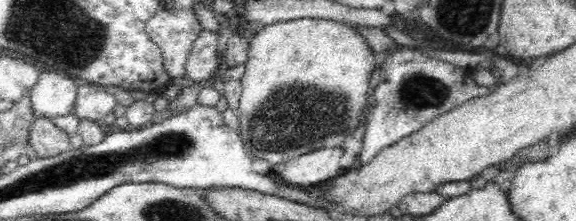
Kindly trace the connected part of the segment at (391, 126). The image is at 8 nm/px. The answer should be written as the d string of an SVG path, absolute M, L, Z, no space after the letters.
M397 52L395 56L391 56L389 60L385 60L385 64L382 64L380 72L380 82L371 91L373 96L373 104L369 106L364 115L364 124L366 125L365 133L362 138L361 151L358 153L355 161L355 167L361 167L365 164L369 164L379 152L384 148L403 140L407 136L411 136L414 132L421 130L426 124L429 124L436 116L445 114L453 108L461 106L471 99L477 99L480 96L485 96L491 92L491 88L487 86L479 86L475 80L471 80L471 71L467 70L463 74L463 70L451 66L451 64L445 64L441 60L431 60L419 52Z

